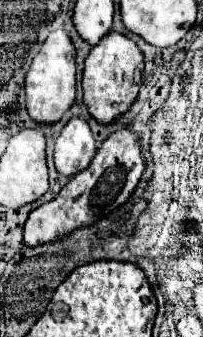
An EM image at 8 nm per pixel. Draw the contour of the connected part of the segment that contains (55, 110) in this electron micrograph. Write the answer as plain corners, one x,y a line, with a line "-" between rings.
56,29
42,43
40,53
34,57
30,71
26,75
26,109
32,121
38,125
52,125
62,119
62,115
76,101
76,61
74,45
64,29

